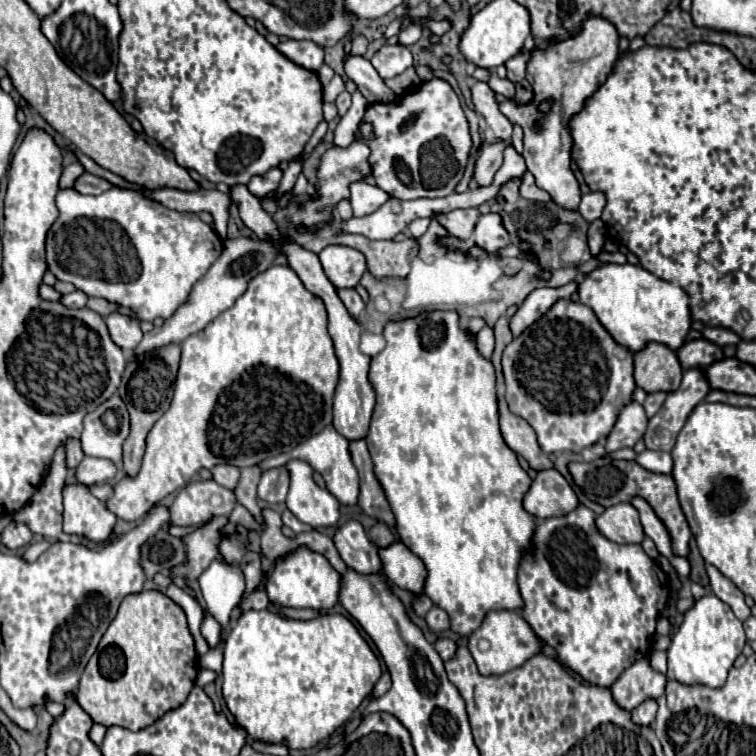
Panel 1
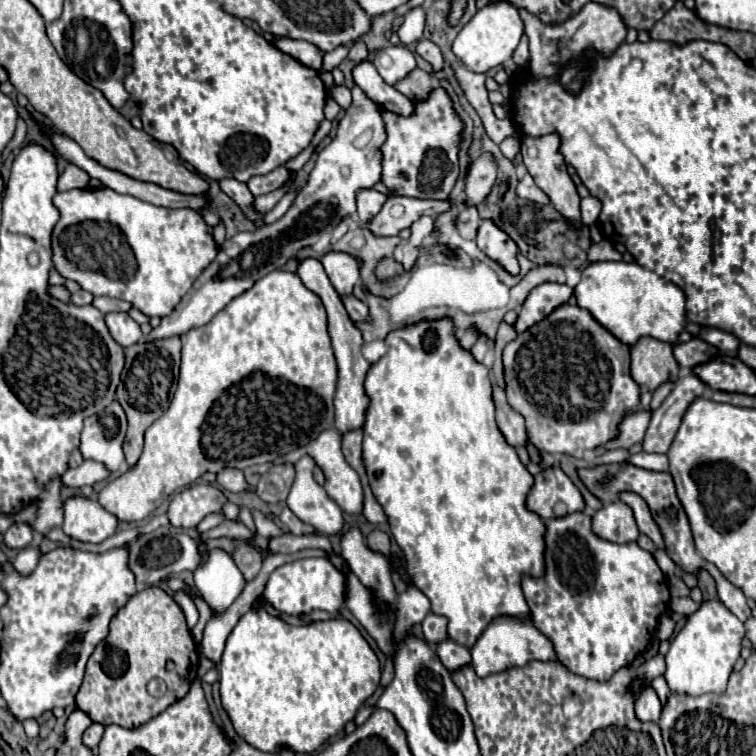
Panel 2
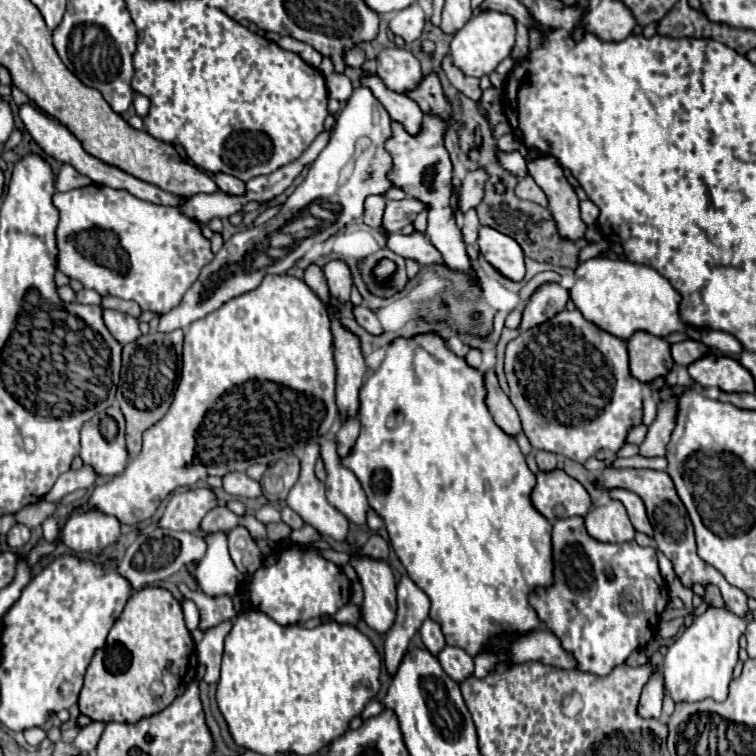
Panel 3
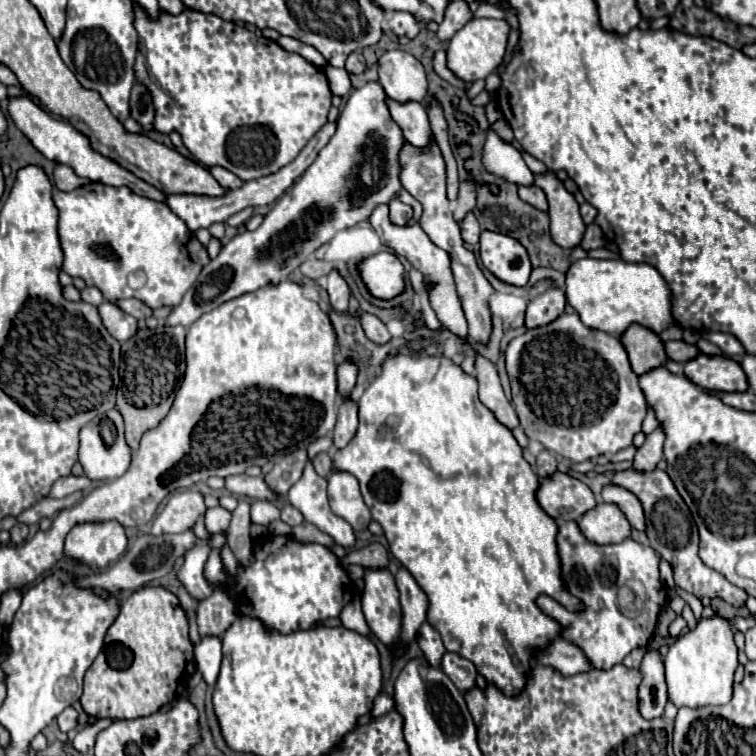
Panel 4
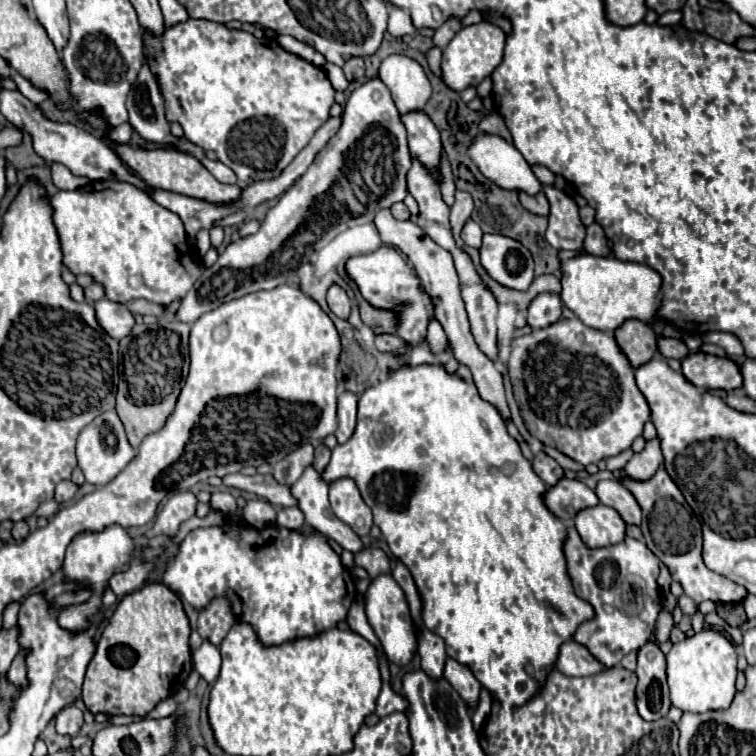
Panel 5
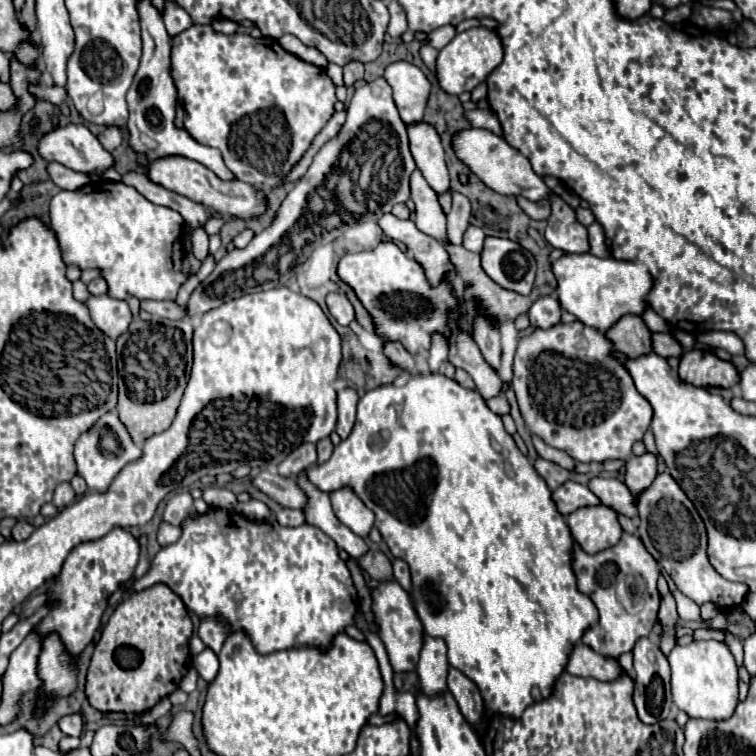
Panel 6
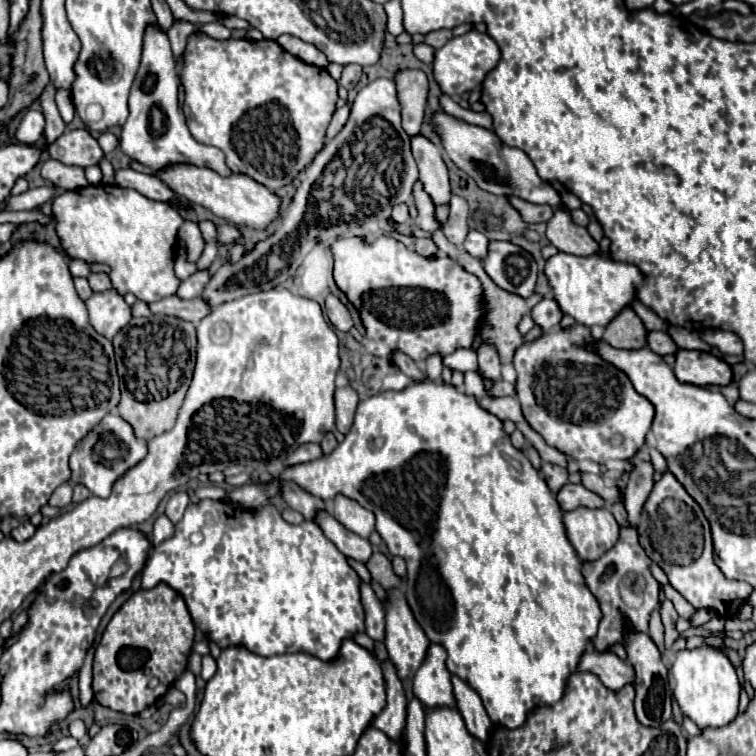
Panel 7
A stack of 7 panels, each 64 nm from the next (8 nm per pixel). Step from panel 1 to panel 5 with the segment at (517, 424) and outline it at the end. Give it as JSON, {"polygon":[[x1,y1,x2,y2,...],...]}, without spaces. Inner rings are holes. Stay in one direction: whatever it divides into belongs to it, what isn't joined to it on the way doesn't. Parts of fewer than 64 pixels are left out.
{"polygon":[[382,208,380,212,376,212,374,216,374,224,380,232,380,238,386,246,392,246,396,250,400,250,414,266,414,272,418,274,424,290,428,292,432,306,434,306,434,316,436,320,442,324,448,340,450,340,450,348,454,352,454,358,460,364,466,364,472,370,474,376,474,384,478,388,478,394,482,400,490,402,502,416,502,420,512,420,510,416,510,408,506,404,506,396,504,396,504,386,502,386,502,374,494,368,494,362,488,360,488,356,484,356,484,352,480,352,480,348,476,346,472,334,470,334,470,324,466,318,466,310,464,310,464,302,460,298,460,286,458,286,458,276,454,270,454,262,448,250,444,250,442,246,438,246,418,224,410,222,404,224,400,220,396,220,388,208]]}

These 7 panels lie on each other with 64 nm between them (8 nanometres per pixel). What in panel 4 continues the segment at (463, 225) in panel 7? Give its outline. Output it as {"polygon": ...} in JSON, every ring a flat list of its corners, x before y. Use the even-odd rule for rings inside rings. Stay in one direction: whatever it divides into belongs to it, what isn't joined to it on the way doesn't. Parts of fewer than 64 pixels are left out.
{"polygon":[[466,180,460,184,460,194,458,194,458,204,454,210,454,218,462,220,466,212,470,212,476,206,476,182]]}

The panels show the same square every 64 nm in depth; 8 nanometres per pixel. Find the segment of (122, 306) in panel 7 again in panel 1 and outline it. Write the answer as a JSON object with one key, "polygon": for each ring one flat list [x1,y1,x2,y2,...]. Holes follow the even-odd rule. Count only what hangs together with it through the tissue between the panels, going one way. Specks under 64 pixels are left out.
{"polygon":[[110,314,106,316,106,326,110,330,110,336,116,346,120,346,124,352,130,352,136,348,136,344,142,340,142,330,140,324,124,314]]}

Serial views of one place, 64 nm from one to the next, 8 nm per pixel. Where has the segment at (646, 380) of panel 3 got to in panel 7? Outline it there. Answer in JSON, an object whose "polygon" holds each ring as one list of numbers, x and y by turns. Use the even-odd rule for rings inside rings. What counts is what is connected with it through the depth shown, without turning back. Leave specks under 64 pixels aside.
{"polygon":[[624,308,608,326,604,332,604,342,608,342,612,348,622,350,640,350,648,344,648,330,644,328,642,320,636,316,632,308]]}

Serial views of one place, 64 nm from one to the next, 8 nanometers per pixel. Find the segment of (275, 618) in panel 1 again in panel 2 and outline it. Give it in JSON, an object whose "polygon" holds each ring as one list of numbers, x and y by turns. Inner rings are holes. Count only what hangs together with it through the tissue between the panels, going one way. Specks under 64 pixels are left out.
{"polygon":[[252,608,230,632,220,660,222,706,228,712,236,732,244,736,248,744,264,752,278,752,280,748,290,748,294,752,318,750,330,736,340,732,344,724,356,716,360,704,378,688,378,682,378,656,358,628,344,618,290,626,280,618,270,616,264,608]]}

